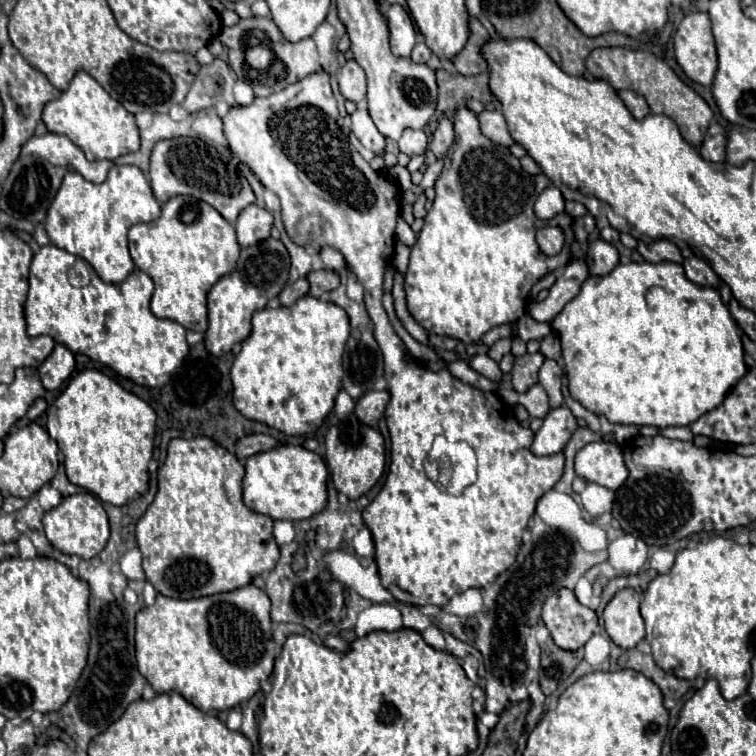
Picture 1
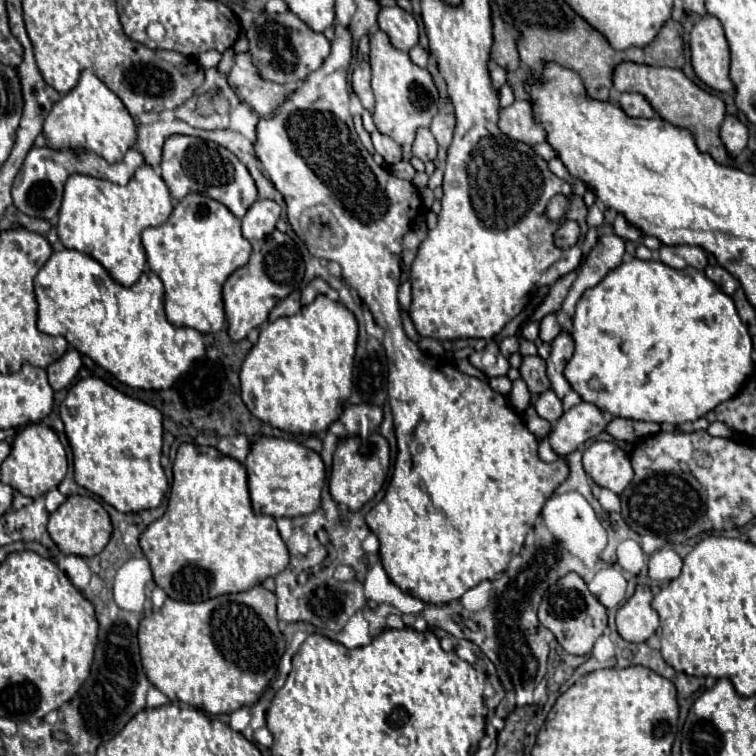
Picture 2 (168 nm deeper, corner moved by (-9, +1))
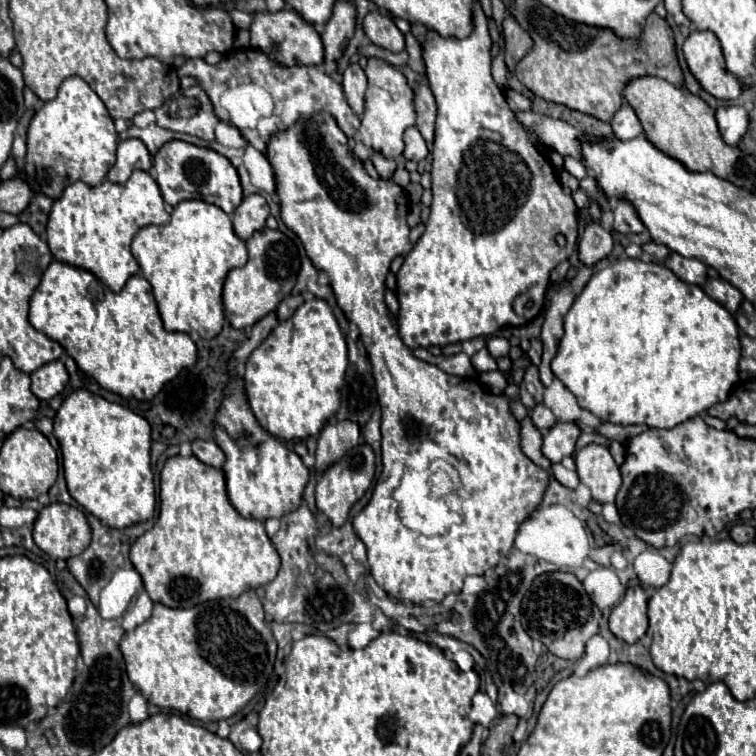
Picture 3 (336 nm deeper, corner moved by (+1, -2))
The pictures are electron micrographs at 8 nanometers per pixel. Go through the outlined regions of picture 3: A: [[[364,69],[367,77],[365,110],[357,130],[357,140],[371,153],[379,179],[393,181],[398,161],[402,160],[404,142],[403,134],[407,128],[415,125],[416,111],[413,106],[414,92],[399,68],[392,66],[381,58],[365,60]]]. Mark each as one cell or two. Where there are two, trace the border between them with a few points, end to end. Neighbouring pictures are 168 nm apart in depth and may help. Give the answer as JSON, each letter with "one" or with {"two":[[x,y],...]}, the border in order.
{"A":{"two":[[371,153],[378,151],[385,157],[397,161]]}}

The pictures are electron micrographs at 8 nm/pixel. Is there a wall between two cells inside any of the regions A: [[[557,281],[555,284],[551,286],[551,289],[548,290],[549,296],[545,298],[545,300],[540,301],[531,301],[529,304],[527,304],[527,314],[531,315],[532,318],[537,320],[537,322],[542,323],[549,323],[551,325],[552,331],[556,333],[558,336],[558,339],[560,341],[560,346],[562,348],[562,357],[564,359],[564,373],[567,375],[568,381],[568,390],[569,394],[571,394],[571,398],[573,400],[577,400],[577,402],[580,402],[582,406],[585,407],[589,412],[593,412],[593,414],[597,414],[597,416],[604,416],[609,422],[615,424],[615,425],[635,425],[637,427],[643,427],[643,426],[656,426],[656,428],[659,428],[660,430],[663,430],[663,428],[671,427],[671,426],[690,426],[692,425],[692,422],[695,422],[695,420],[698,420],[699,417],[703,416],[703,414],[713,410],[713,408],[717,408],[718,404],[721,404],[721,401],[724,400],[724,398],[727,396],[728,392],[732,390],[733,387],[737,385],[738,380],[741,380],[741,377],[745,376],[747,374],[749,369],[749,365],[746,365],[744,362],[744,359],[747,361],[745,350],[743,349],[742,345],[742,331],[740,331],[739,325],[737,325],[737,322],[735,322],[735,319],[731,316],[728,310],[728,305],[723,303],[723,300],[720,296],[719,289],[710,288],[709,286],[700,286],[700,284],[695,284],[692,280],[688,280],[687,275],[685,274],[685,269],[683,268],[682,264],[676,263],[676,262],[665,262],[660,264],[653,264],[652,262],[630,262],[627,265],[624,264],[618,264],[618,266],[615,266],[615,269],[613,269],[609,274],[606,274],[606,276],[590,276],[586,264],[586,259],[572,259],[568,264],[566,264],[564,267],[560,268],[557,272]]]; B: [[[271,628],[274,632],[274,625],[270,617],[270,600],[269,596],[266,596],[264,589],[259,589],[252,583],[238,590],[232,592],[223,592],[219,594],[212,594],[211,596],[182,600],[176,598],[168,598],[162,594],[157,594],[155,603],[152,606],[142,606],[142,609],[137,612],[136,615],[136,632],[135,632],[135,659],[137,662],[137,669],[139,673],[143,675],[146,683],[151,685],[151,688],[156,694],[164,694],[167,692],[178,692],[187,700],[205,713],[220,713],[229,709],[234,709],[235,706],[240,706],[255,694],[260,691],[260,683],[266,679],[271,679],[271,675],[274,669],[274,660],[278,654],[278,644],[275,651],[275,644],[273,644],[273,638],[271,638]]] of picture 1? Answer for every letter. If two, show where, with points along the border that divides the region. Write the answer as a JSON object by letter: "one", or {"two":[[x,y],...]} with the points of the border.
{"A":{"two":[[588,276],[582,282],[577,293],[554,316],[551,324]]},"B":"one"}

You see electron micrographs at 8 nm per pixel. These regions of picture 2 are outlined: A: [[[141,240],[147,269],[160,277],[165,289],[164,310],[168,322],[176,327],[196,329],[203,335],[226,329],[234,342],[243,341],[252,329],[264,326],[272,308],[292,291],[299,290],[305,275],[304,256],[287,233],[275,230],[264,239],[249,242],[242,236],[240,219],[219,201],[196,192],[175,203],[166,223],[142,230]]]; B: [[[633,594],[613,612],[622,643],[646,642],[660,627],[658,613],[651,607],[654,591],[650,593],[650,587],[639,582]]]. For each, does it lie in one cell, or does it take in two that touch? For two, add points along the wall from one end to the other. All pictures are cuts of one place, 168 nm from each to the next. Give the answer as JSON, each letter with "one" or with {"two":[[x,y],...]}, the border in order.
{"A":{"two":[[251,242],[247,262],[236,268],[222,286],[221,299],[226,328]]},"B":"one"}

